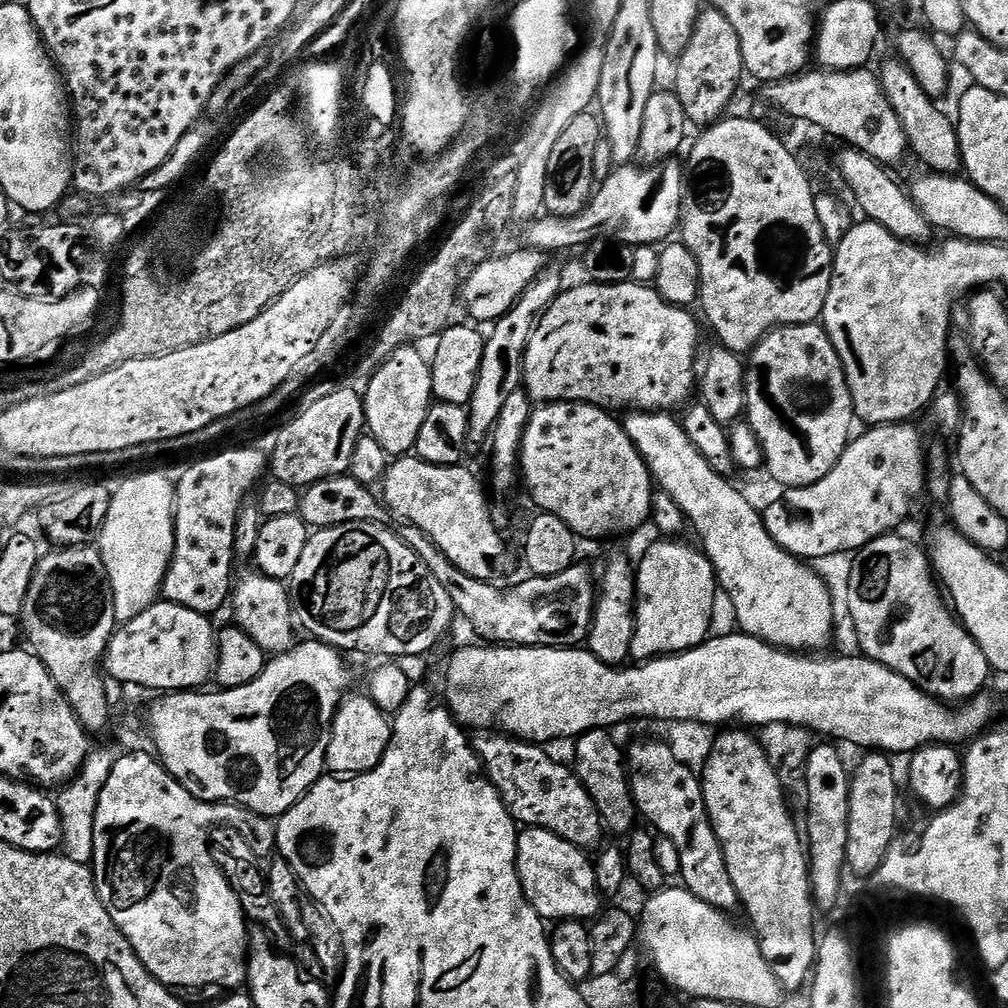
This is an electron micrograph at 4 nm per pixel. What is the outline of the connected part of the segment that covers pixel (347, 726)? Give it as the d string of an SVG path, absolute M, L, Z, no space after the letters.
M367 694L351 696L343 701L337 711L328 737L326 768L329 773L341 778L360 776L374 770L374 766L382 762L392 741L392 725L385 712Z

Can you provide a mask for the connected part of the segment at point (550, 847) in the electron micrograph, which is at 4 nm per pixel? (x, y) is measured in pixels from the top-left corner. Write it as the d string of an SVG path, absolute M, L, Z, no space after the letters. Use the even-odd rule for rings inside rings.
M525 827L516 837L516 869L524 897L545 922L591 921L601 915L602 895L596 885L596 865L585 849L574 846L558 834Z

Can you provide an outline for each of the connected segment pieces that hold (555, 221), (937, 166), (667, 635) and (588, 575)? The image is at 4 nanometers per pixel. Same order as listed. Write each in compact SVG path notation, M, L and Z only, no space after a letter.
M664 162L659 166L644 166L648 168L634 168L635 166L613 167L605 180L595 189L594 195L588 207L582 209L576 216L549 216L541 215L531 221L524 232L523 243L530 248L537 248L539 252L551 254L551 252L564 252L567 248L576 248L579 244L587 245L593 239L594 234L600 238L607 238L617 245L632 244L631 246L656 246L667 241L673 231L677 231L681 221L680 208L684 204L684 182L686 172L676 162Z
M893 58L878 68L880 85L890 100L890 106L894 108L894 114L898 114L898 122L902 122L902 130L906 130L908 147L911 155L917 156L930 172L943 172L945 174L956 174L961 171L962 161L960 159L960 139L956 133L956 120L948 117L946 113L940 112L940 108L933 97L918 86L918 78L910 71L903 60Z
M660 538L644 552L636 574L636 629L631 659L655 660L696 648L709 639L712 611L716 608L716 572L703 551L679 544L676 538Z
M401 523L398 535L404 539L406 546L422 558L424 565L438 578L442 590L450 594L450 602L457 613L468 619L468 624L481 636L481 641L492 646L527 646L529 648L571 648L580 646L588 639L588 631L592 629L592 616L596 612L598 584L594 572L583 568L580 562L570 566L570 570L562 570L562 574L553 576L529 575L528 580L521 582L517 588L508 593L496 588L495 583L470 578L470 574L462 574L434 542L422 530L412 524Z

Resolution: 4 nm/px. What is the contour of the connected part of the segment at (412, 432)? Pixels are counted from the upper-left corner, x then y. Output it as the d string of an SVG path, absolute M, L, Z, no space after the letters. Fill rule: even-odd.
M405 346L396 351L390 359L374 374L374 378L367 381L363 389L364 422L367 435L373 436L382 446L382 450L388 452L389 457L399 458L407 456L413 451L418 442L418 434L422 431L422 422L426 422L426 414L432 409L434 397L432 394L432 365L420 353L416 346Z

